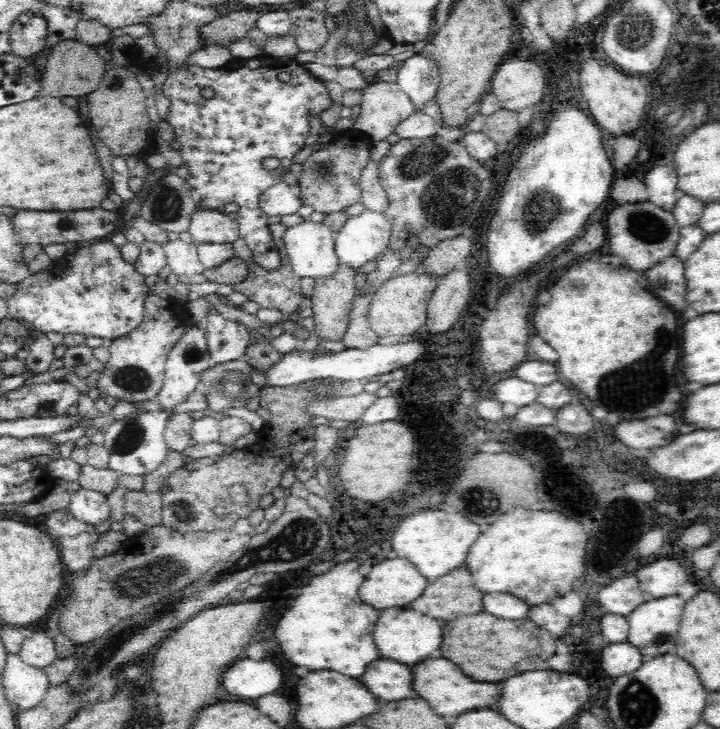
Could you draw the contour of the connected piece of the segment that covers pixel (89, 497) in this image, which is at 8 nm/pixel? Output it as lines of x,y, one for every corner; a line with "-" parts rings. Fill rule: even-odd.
79,489
73,492
69,511
80,521
88,524
101,524
110,520
110,504
101,492

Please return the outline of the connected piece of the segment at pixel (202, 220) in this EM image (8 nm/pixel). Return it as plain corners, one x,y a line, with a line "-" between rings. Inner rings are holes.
197,209
187,230
191,240
200,243
230,243
240,238
238,223
228,214
218,210

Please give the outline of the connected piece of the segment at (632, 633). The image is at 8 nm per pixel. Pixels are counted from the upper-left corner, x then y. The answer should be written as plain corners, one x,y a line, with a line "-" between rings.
677,594
676,596
665,596
651,601
645,600
627,616
629,633
626,641
640,650
642,662
666,654
673,648
686,603

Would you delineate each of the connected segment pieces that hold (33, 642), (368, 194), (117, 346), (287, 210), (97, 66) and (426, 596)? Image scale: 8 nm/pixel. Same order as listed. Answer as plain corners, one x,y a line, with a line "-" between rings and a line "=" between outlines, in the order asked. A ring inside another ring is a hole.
46,631
28,633
18,656
28,666
44,669
58,659
56,643
=
369,158
364,170
362,170
360,182
362,189
362,201
365,210
383,213
388,206
388,195
384,192
378,178
379,163
=
151,290
144,300
144,320
140,326
108,342
111,356
97,380
99,396
115,396
126,402
153,400
163,387
168,350
182,338
189,325
190,313
180,298
161,299
=
278,182
260,194
260,209
268,216
286,216
298,213
301,202
292,185
=
76,39
63,40
51,48
48,56
48,64
42,75
42,82
38,97
63,96
82,97
90,94
101,83
108,65
98,56
98,52
92,46
80,43
=
460,567
440,576
440,578
436,578
436,580
429,581
424,592
410,603
409,608
422,615
435,618
435,620
452,620
452,618
458,618
458,616
482,612
482,598
484,598
484,594
472,584
472,575
470,575
468,569

